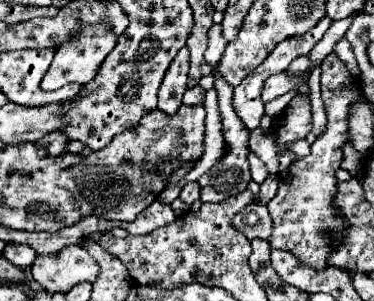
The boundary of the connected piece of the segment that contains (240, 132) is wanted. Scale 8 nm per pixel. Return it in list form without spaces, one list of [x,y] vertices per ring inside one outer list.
[[[214,69],[214,75],[216,75],[214,89],[218,91],[218,109],[220,109],[220,117],[222,117],[222,135],[224,135],[224,143],[226,143],[226,153],[224,153],[224,157],[218,163],[214,163],[210,167],[210,171],[206,171],[198,179],[198,185],[200,185],[200,201],[204,201],[204,203],[206,201],[220,203],[226,197],[240,195],[244,189],[248,189],[248,183],[252,181],[252,177],[250,177],[250,163],[248,163],[248,155],[250,155],[248,135],[250,133],[238,121],[238,115],[232,109],[232,87],[226,85],[226,81],[222,81],[222,77],[218,77],[218,71],[216,69]]]

